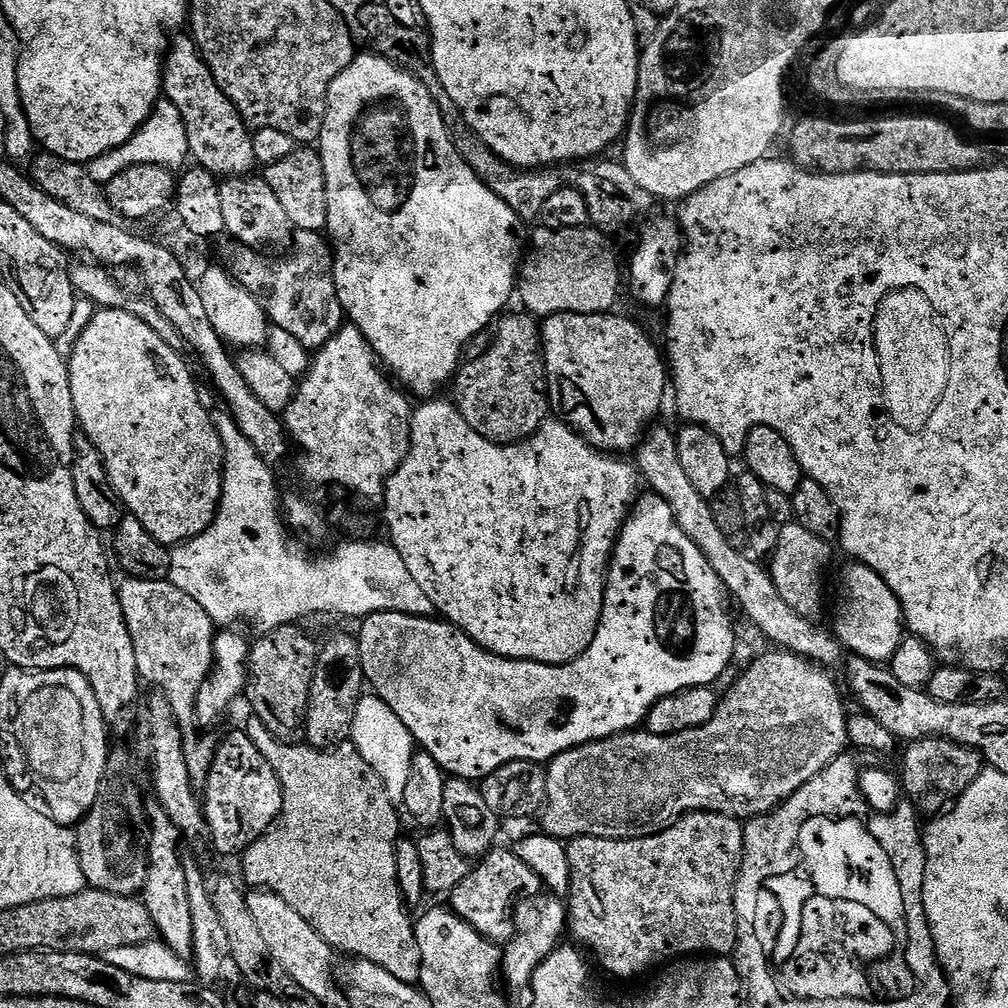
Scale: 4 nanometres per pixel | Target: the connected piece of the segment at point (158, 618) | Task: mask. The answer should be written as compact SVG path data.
M137 576L119 581L120 605L126 626L130 630L130 638L134 642L134 658L138 658L138 674L145 685L153 684L153 689L164 693L176 715L181 728L188 730L191 724L197 723L196 699L198 690L212 673L212 665L216 663L214 642L218 635L217 625L212 623L210 614L190 598L190 594L182 594L178 586L167 580L143 580Z

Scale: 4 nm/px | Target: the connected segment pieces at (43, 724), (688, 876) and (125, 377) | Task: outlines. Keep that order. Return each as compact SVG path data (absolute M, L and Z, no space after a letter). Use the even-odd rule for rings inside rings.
M56 668L56 676L44 676L44 684L48 684L48 688L44 688L44 692L36 692L36 696L32 696L27 708L24 708L24 740L28 740L32 764L36 764L40 776L48 776L48 780L52 780L52 784L44 784L48 800L52 800L52 812L56 812L52 820L65 826L76 826L100 797L100 785L104 783L110 768L110 733L108 725L104 723L102 706L98 706L98 698L90 682L77 668Z
M691 812L688 816L683 816L681 820L676 820L666 830L662 830L653 836L646 838L634 838L633 840L611 840L610 838L594 838L593 836L579 836L577 840L569 840L566 844L570 862L570 884L566 897L568 903L568 916L564 913L565 901L560 898L548 898L548 901L540 908L540 913L536 916L536 921L528 929L517 931L511 940L507 941L502 948L502 980L505 985L512 988L527 989L532 983L534 970L542 966L544 959L555 949L562 940L560 935L564 932L564 923L568 920L568 928L572 931L571 939L575 941L581 949L590 953L591 959L604 972L609 972L612 976L617 976L620 980L632 980L635 976L643 974L647 968L652 968L655 964L659 966L667 965L669 962L681 958L696 958L701 954L711 954L712 956L731 957L736 950L736 939L738 938L738 914L736 913L736 879L740 873L740 863L744 857L744 824L737 817L723 816L721 812Z
M106 308L95 313L97 316L85 326L80 332L80 337L76 340L76 345L72 348L72 356L67 357L68 361L68 377L70 378L70 394L72 395L72 401L74 402L74 410L76 411L76 422L81 433L88 436L93 446L97 448L98 454L101 455L101 460L105 464L105 472L109 476L109 481L114 486L114 490L118 490L121 502L125 509L131 515L138 518L138 522L142 522L142 526L146 526L146 530L150 530L150 534L154 534L154 538L158 538L158 542L167 544L169 546L175 546L183 544L186 540L193 540L198 534L202 534L207 528L211 526L216 517L216 511L220 505L220 499L222 498L222 490L224 489L224 451L222 450L222 438L218 438L218 430L212 424L212 412L209 409L204 409L204 404L200 401L200 392L196 389L196 380L192 377L192 372L188 369L186 361L180 357L181 353L175 348L166 346L166 342L162 342L162 338L158 338L158 334L154 334L154 330L150 330L150 326L146 326L146 322L142 322L134 314L129 312L123 312L122 310L114 310L113 308Z

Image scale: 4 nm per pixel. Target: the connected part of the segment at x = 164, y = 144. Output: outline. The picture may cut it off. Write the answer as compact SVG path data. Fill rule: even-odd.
M161 98L153 106L148 121L125 144L110 150L105 156L94 158L92 163L87 165L87 169L94 182L106 185L110 182L110 178L114 178L114 174L122 174L122 170L130 166L157 164L163 168L176 170L181 167L179 164L183 160L188 159L188 135L182 122L182 114L178 114L178 106L174 106L174 102Z

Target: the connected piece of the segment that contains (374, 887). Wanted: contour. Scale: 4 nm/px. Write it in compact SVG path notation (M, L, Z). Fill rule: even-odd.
M259 718L249 719L246 725L246 731L250 742L254 742L254 746L258 746L258 750L262 753L262 758L266 758L266 762L270 762L270 766L274 770L274 774L280 780L282 786L282 794L284 795L284 805L280 811L280 819L275 825L268 829L263 836L260 836L242 853L244 859L244 876L252 883L251 887L256 890L267 890L278 894L278 898L282 898L282 902L287 902L293 910L298 910L298 914L302 914L302 918L306 918L306 922L310 922L310 926L314 926L314 930L322 937L328 945L337 953L348 952L349 957L365 960L366 962L374 962L374 966L382 966L382 970L386 970L386 974L394 974L394 978L398 978L398 982L406 982L413 986L420 983L420 951L418 950L418 942L416 941L416 930L414 927L413 917L408 917L410 912L409 905L404 902L404 895L400 892L398 886L398 870L394 866L394 854L396 853L396 841L401 839L400 820L396 817L398 812L397 805L390 802L390 794L386 794L386 786L382 786L382 778L378 778L378 774L374 774L370 762L366 762L366 758L362 758L362 754L358 754L358 750L351 742L339 744L336 748L313 748L307 743L287 744L278 738L274 738L274 734L270 734L270 730L266 730L264 721Z

